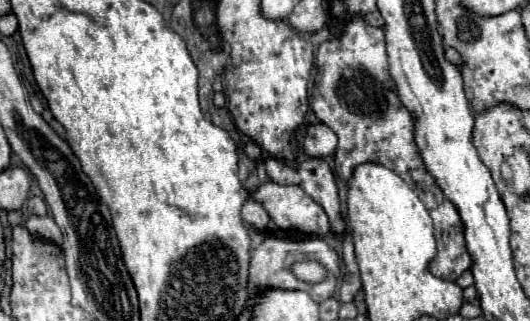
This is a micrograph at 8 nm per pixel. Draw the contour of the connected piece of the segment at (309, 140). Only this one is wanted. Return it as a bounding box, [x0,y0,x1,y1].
[303,123,337,157]

